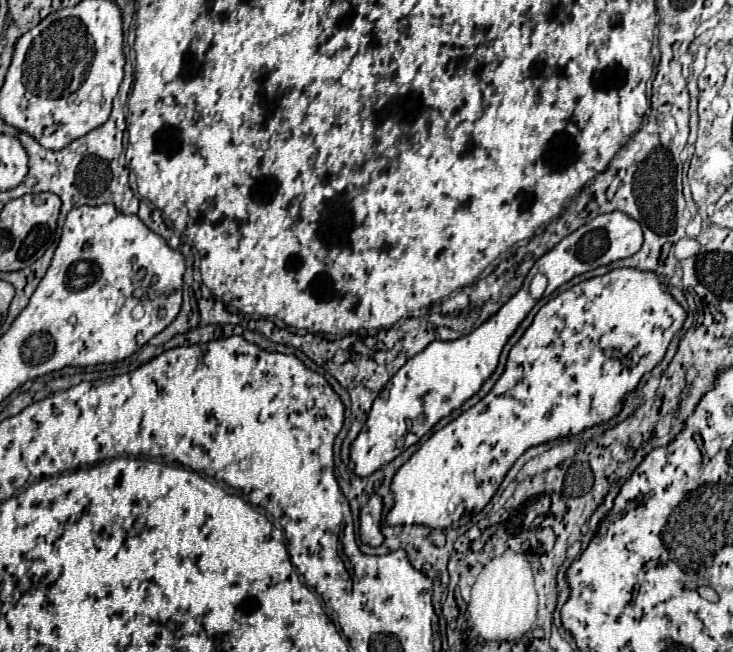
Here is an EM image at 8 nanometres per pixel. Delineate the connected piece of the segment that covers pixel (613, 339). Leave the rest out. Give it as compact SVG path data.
M629 267L583 281L551 299L539 309L531 327L511 349L505 373L499 377L491 393L455 421L435 431L395 473L391 483L395 507L387 515L387 523L417 523L433 529L463 527L491 501L511 465L529 447L577 435L583 429L615 417L621 411L623 397L663 359L685 317L683 307L659 283L655 273Z

